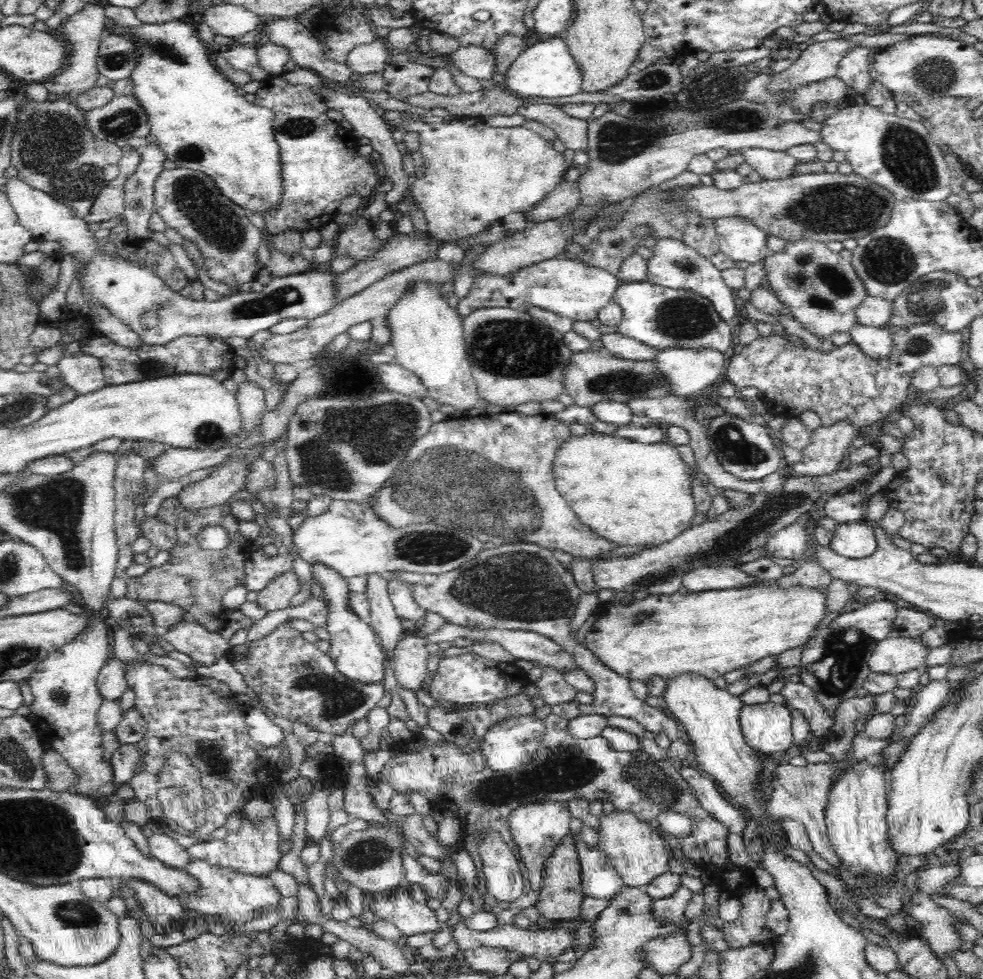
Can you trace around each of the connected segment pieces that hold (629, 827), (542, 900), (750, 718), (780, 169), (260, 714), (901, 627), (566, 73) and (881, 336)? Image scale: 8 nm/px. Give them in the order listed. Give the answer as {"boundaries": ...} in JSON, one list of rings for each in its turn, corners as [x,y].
{"boundaries":[[[[613,811],[610,814],[602,813],[598,817],[599,840],[594,847],[605,852],[611,859],[624,885],[643,888],[669,871],[666,835],[656,832],[649,824],[640,822],[629,812]]],[[[569,832],[560,839],[560,844],[553,850],[552,856],[548,858],[544,867],[544,880],[542,888],[538,893],[538,902],[535,907],[544,918],[548,920],[573,920],[581,919],[581,904],[585,892],[582,888],[582,871],[578,858],[578,847],[576,839]]],[[[779,703],[744,705],[740,725],[745,741],[764,753],[792,750],[792,711]]],[[[744,148],[740,151],[745,163],[759,173],[762,180],[772,180],[792,176],[797,161],[785,151],[765,150],[764,148]]],[[[251,707],[247,708],[244,713],[250,738],[254,742],[263,748],[270,748],[283,742],[282,728],[276,725],[264,711]]],[[[898,601],[896,616],[892,621],[889,637],[921,638],[933,625],[934,617],[930,612],[920,611]]],[[[562,35],[552,36],[526,48],[510,64],[504,84],[510,91],[522,97],[566,98],[581,92],[581,72],[580,67],[574,63]]],[[[856,321],[847,333],[851,343],[859,346],[864,354],[872,358],[885,357],[892,348],[892,337],[886,327],[866,326]]]]}

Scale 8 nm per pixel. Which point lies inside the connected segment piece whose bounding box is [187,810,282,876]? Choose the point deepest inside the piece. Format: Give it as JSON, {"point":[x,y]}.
{"point":[253,849]}

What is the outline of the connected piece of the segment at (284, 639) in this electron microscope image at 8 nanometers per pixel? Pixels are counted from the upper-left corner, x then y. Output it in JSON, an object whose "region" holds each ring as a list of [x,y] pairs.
{"region":[[[288,620],[284,623],[263,640],[248,645],[250,648],[248,658],[232,655],[236,669],[242,671],[248,686],[260,696],[265,708],[270,709],[276,716],[282,716],[290,722],[308,724],[314,730],[322,732],[343,733],[348,731],[347,728],[352,721],[368,716],[369,711],[380,702],[384,696],[383,681],[368,683],[345,677],[335,667],[334,659],[318,649],[317,644],[304,640],[302,633],[292,628],[292,621]]]}

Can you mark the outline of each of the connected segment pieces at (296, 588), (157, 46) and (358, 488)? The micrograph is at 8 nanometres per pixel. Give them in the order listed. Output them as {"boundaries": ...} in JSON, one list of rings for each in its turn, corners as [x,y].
{"boundaries":[[[[288,570],[278,574],[270,580],[257,594],[256,602],[269,612],[282,610],[291,606],[290,602],[302,588],[302,581],[295,570]]],[[[110,18],[105,20],[105,30],[102,32],[102,38],[113,36],[126,37],[134,43],[134,49],[136,49],[136,66],[131,70],[130,80],[132,80],[132,98],[136,100],[136,103],[142,107],[142,110],[147,114],[148,124],[150,125],[150,134],[156,138],[158,145],[166,160],[174,162],[177,168],[188,168],[189,170],[196,170],[202,173],[206,173],[209,177],[214,179],[220,191],[224,193],[224,196],[230,198],[236,204],[243,206],[249,213],[256,212],[262,214],[268,207],[274,206],[281,195],[281,165],[280,165],[280,147],[276,142],[273,128],[273,112],[261,106],[256,106],[254,103],[247,102],[243,96],[238,95],[236,89],[237,85],[228,80],[224,74],[220,74],[217,68],[212,66],[210,58],[208,58],[208,48],[206,43],[201,41],[201,38],[197,34],[197,28],[195,26],[195,19],[181,22],[168,22],[168,23],[143,23],[140,26],[132,26],[132,28],[124,28],[124,26],[118,26],[118,22],[114,22]]],[[[395,390],[354,396],[322,396],[302,402],[289,420],[286,460],[289,478],[295,486],[303,486],[311,496],[328,496],[364,505],[374,505],[379,493],[387,489],[387,482],[404,462],[414,442],[424,436],[432,424],[431,412],[420,397]]]]}

